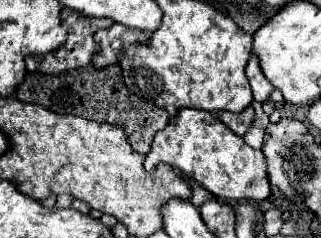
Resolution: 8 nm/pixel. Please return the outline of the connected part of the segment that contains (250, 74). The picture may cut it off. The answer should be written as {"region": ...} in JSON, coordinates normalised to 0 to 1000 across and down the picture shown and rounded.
{"region":[[[788,231],[763,282],[763,307],[769,307],[769,332],[776,332],[776,357],[788,374],[788,416],[794,424],[832,424],[844,382],[850,382],[850,357],[826,332],[807,265],[801,265],[801,231]]]}

